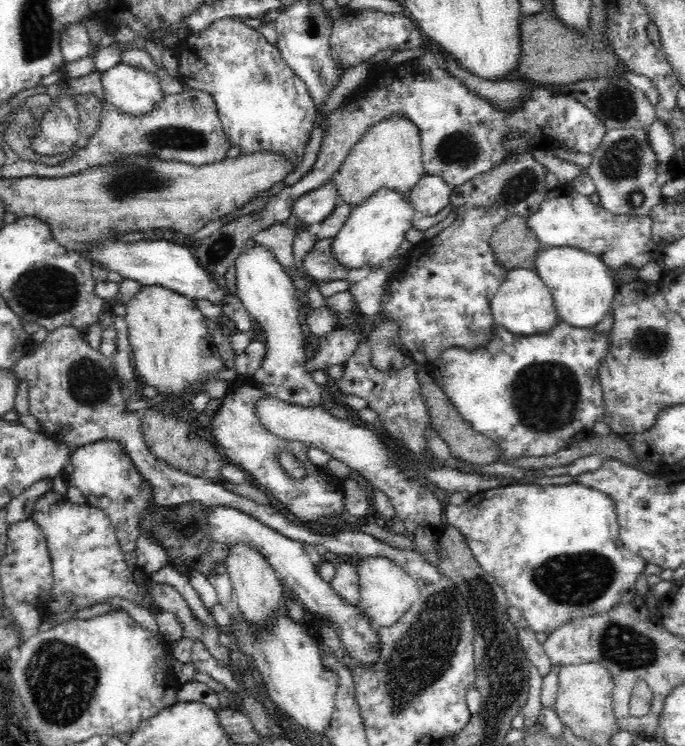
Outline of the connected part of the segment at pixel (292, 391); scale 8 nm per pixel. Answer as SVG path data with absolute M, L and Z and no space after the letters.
M250 238L239 250L233 266L237 279L236 296L241 300L254 324L264 332L265 357L262 364L254 371L252 379L265 387L270 396L284 402L306 408L321 405L322 396L327 390L306 372L304 339L307 333L302 320L303 304L292 280L274 254Z

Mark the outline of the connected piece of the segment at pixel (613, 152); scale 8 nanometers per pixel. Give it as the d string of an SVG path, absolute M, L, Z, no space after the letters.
M614 128L605 132L601 147L592 154L588 175L596 185L600 205L610 213L645 216L661 202L661 186L656 182L656 151L648 143L647 128Z

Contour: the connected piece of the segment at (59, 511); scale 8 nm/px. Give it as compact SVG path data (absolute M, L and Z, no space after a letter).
M52 489L36 500L30 518L40 525L46 537L53 573L50 598L45 604L38 605L40 612L47 610L50 615L54 615L54 612L68 610L72 604L78 611L106 602L112 596L125 598L147 608L152 606L150 594L147 594L142 584L145 573L126 564L125 552L118 544L114 525L104 511L88 504L71 503Z

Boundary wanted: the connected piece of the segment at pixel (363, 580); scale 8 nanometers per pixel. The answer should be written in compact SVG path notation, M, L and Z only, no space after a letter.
M363 556L357 566L357 573L360 583L357 606L378 626L393 627L419 597L419 588L413 577L390 559Z

